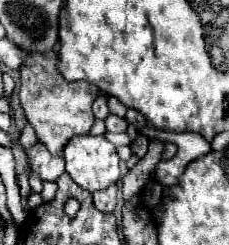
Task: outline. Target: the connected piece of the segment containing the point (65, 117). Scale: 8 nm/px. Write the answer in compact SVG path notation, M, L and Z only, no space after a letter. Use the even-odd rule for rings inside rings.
M33 53L25 59L21 67L21 105L27 121L33 125L39 141L49 149L49 153L61 155L63 145L75 135L87 135L95 123L91 103L99 95L99 89L91 83L67 83L59 77L57 53Z

